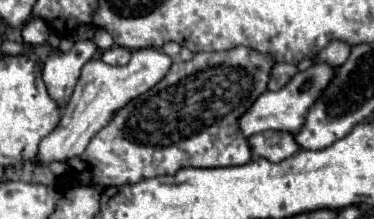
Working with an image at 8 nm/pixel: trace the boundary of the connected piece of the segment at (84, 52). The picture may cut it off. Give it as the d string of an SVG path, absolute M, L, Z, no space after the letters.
M93 40L76 41L69 52L51 50L43 64L43 82L59 106L69 102L83 64L91 60L95 52L97 44Z

